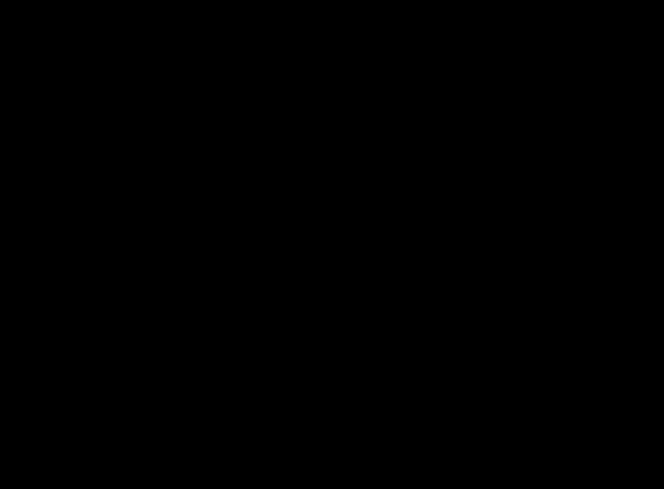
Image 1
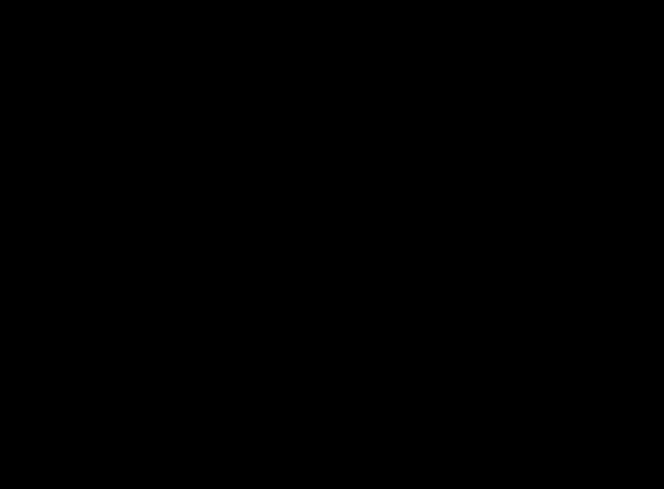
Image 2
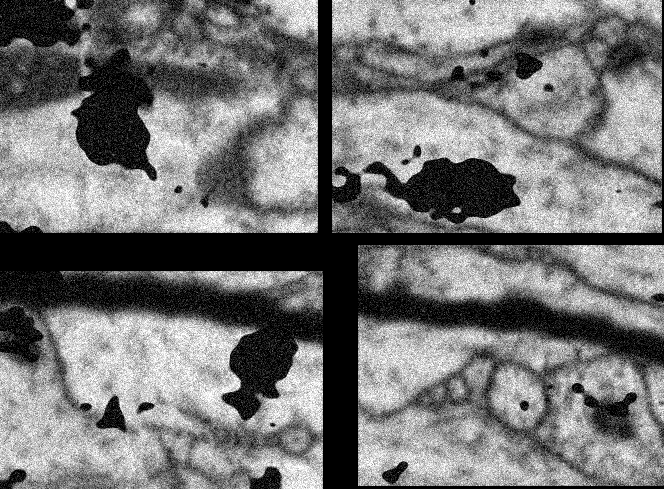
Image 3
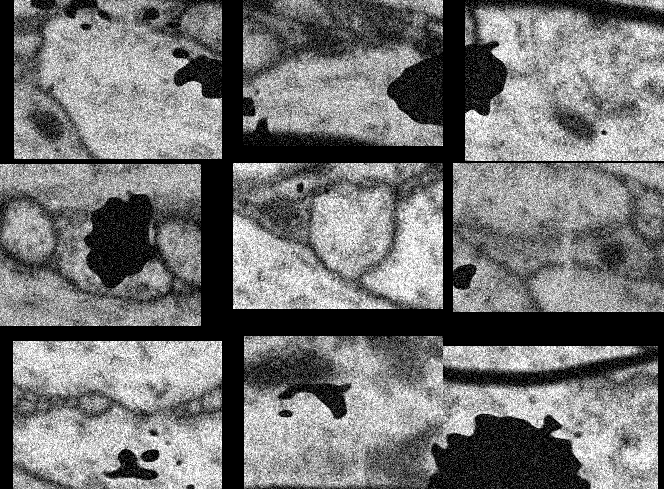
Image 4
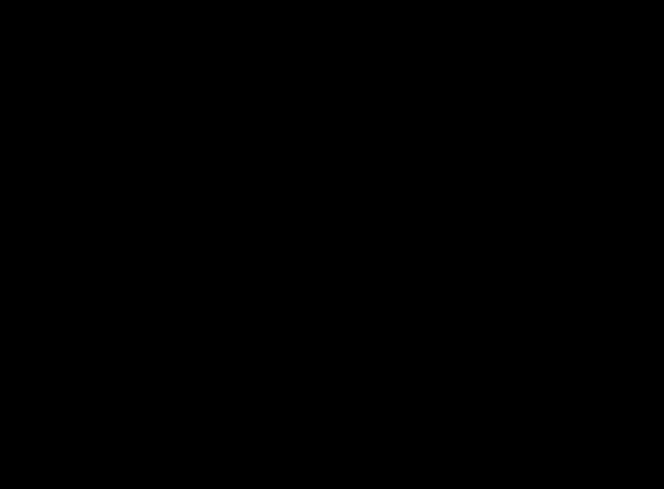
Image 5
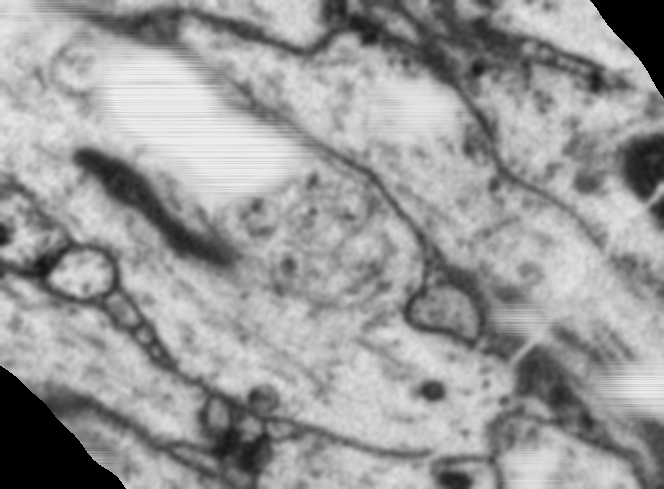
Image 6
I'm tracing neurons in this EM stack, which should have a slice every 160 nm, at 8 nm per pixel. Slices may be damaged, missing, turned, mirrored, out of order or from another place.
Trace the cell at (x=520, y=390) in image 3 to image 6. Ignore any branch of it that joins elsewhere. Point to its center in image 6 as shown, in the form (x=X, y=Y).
(x=79, y=272)

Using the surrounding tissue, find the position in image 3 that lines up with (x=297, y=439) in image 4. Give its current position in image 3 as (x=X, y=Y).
(x=21, y=152)

